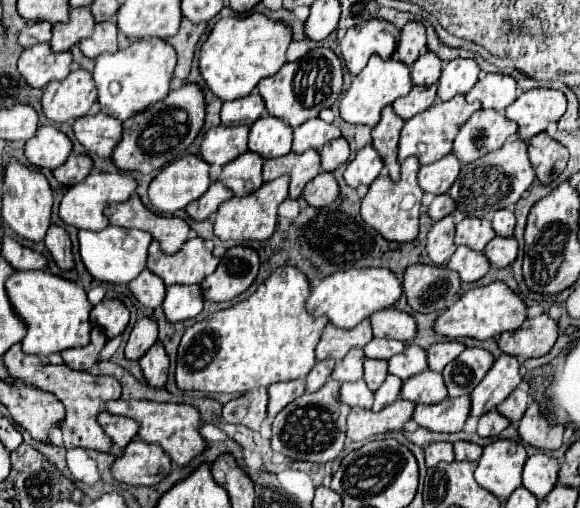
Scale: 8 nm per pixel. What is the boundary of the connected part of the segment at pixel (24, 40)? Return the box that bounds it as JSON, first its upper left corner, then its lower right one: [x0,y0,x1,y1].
[19,22,51,48]

